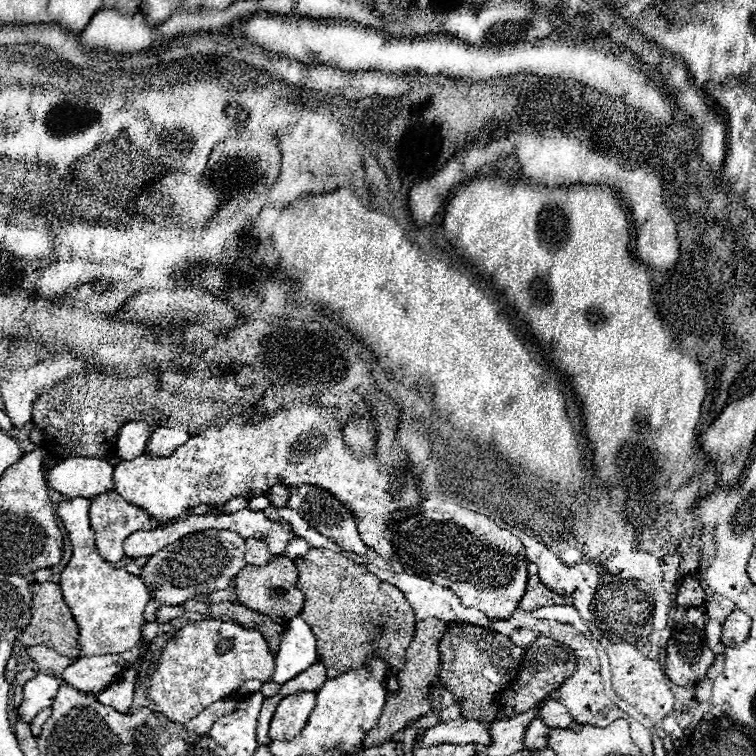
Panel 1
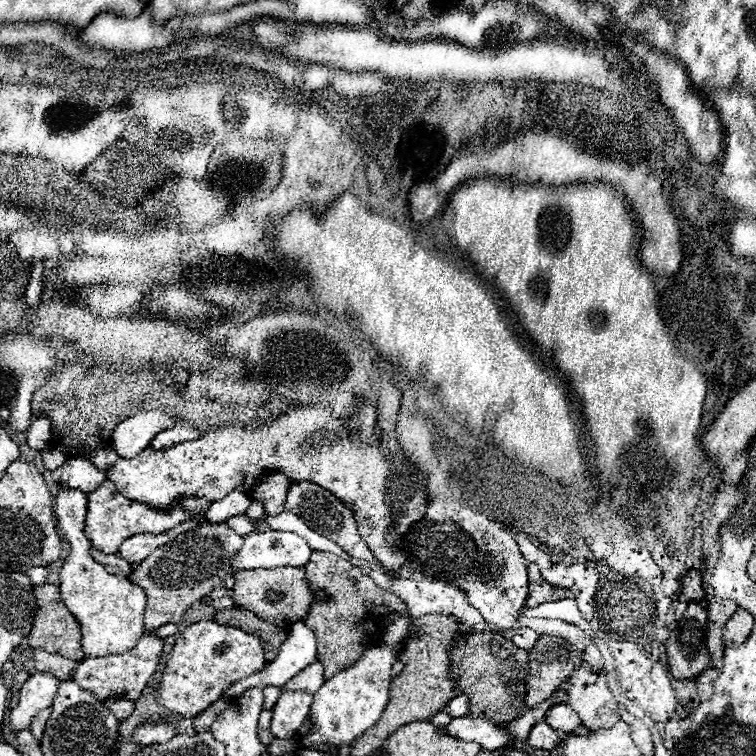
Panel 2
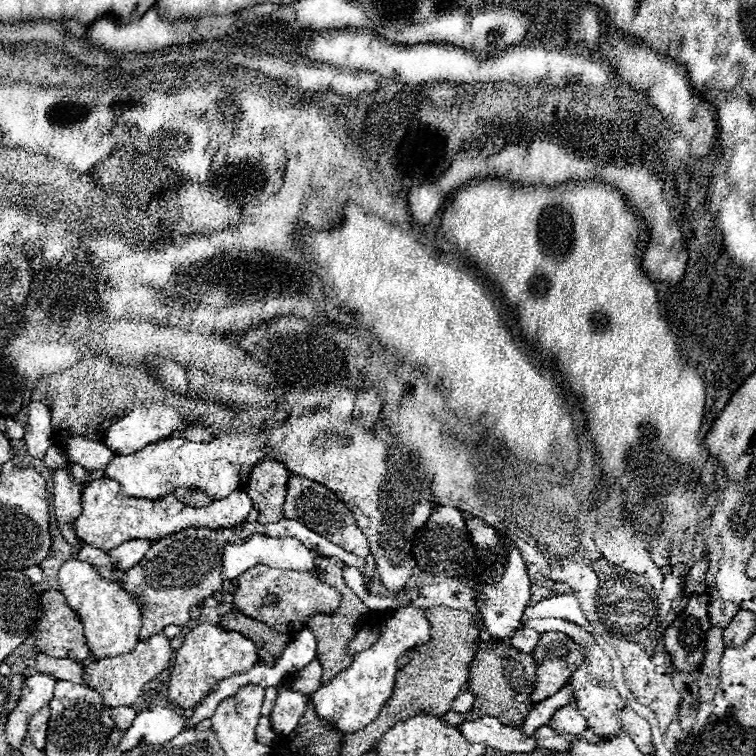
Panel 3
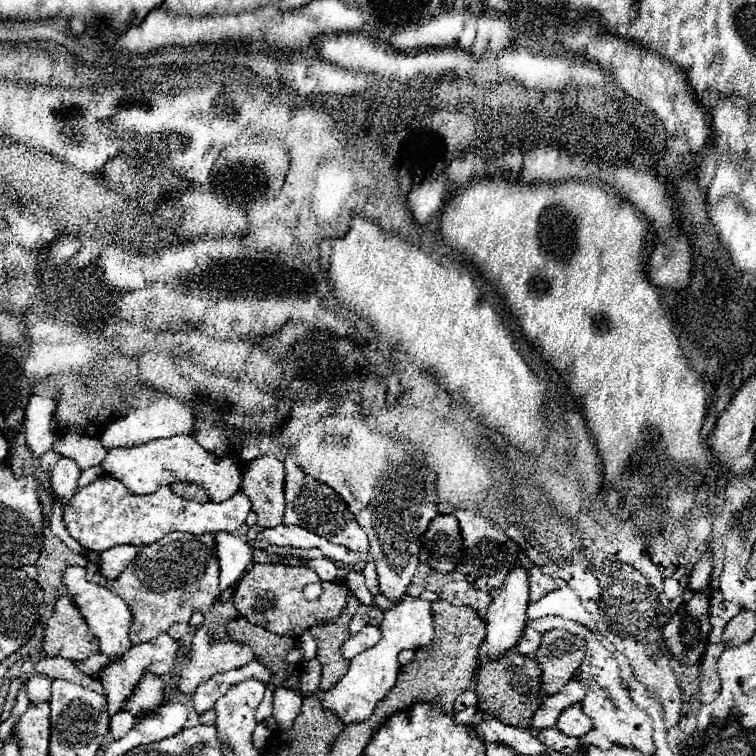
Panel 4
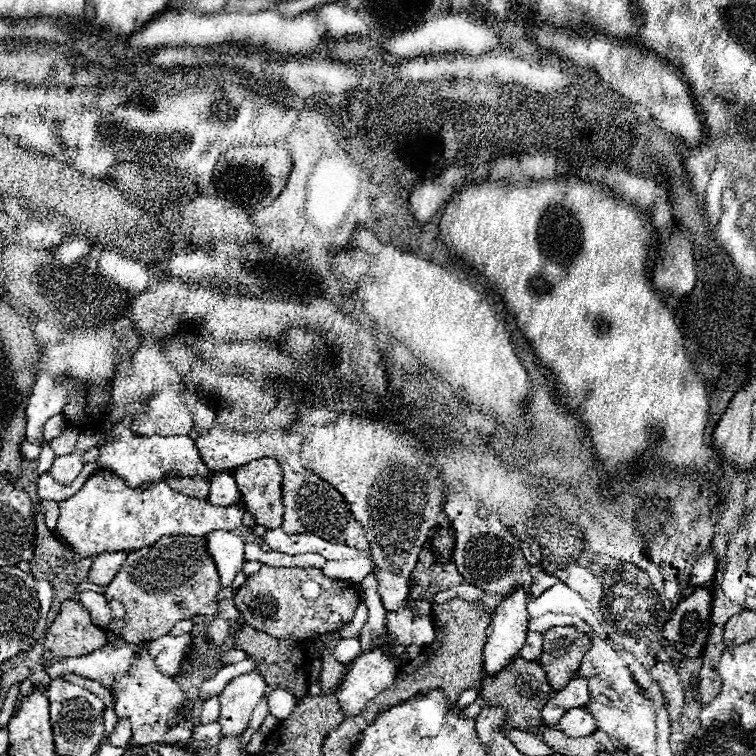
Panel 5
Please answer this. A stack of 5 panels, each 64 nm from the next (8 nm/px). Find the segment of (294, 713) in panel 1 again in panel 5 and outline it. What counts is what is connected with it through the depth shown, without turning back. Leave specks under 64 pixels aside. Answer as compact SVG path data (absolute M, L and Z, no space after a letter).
M282 688L270 690L266 698L268 698L268 712L278 720L286 720L286 716L290 716L290 712L296 708L296 698Z

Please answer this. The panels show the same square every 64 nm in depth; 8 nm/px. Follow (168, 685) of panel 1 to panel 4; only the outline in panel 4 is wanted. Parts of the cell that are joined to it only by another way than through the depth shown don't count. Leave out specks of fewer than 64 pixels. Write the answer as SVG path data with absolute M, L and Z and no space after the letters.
M202 628L194 640L190 652L186 652L178 670L178 690L192 694L202 680L208 680L214 672L226 672L254 660L250 646L240 646L232 640L212 640L212 632Z

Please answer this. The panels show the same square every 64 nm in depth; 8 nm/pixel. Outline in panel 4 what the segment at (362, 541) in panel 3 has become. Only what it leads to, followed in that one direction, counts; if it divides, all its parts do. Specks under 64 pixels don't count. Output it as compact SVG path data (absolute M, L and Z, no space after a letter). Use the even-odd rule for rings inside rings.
M272 446L270 454L262 454L275 456L284 463L286 488L284 488L284 496L286 496L286 512L284 512L284 526L302 526L308 532L314 532L334 544L346 546L354 552L368 552L368 536L366 532L358 526L358 522L354 520L352 512L346 508L344 502L340 502L342 498L324 482L318 482L316 478L308 476L302 472L302 468L298 466L296 460L290 452L284 452L284 448L280 446ZM370 564L370 566L366 568L366 572L364 572L364 582L366 582L370 594L376 596L376 594L378 594L378 574L376 574L376 570L374 570L374 564Z

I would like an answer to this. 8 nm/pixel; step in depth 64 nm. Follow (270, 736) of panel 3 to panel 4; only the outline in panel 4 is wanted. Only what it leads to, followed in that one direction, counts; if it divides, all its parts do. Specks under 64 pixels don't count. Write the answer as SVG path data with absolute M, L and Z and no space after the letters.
M264 722L258 724L258 726L254 728L254 732L252 732L252 746L254 746L254 748L264 748L266 742L270 740L270 736L272 736L272 730L268 730Z

